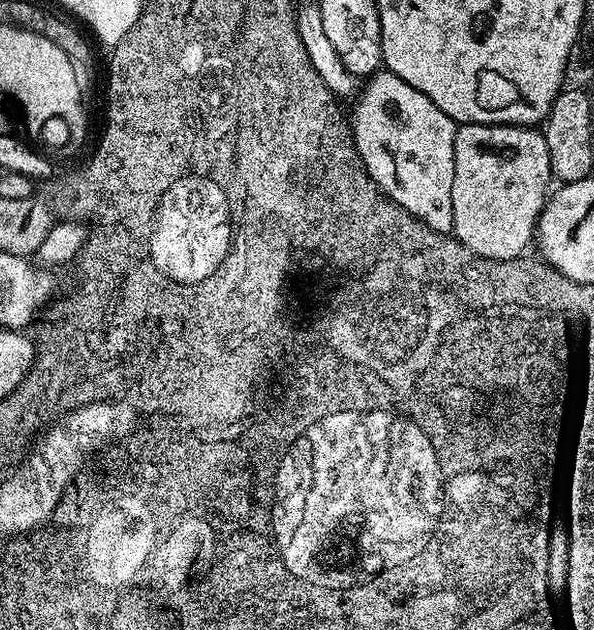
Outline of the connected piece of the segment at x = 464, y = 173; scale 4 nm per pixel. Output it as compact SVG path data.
M461 123L457 125L455 135L455 179L451 183L451 211L453 212L452 236L463 242L468 249L475 251L475 255L483 255L487 259L511 259L522 256L525 249L535 237L537 228L537 218L541 216L541 211L545 207L547 194L550 192L551 178L551 155L547 155L547 139L540 128L528 125L474 125L472 123Z

